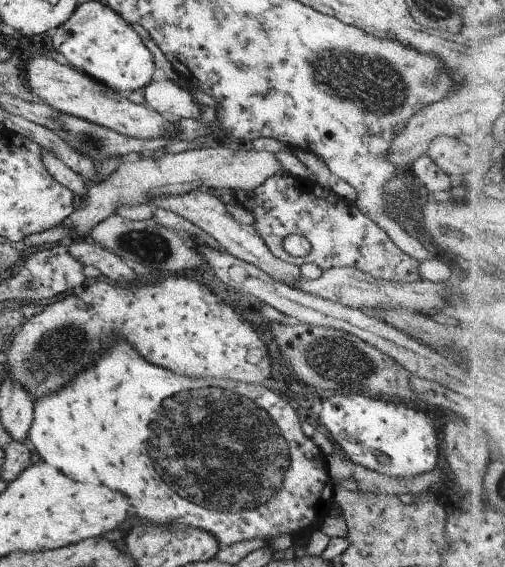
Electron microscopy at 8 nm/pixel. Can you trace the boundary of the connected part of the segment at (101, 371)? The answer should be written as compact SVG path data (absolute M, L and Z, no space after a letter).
M112 341L96 359L94 365L81 369L78 375L67 381L68 384L51 394L44 394L33 401L33 418L27 433L28 445L36 455L54 465L58 471L74 481L84 483L102 483L110 489L126 493L130 497L130 513L140 519L152 521L152 524L178 524L206 530L211 533L220 546L252 539L255 537L270 540L281 533L290 535L293 539L300 539L305 532L312 533L318 529L324 517L328 515L333 502L334 485L327 474L326 456L318 447L300 430L301 414L273 391L261 384L242 383L220 378L197 378L194 376L176 375L169 369L156 367L126 343L126 341Z

